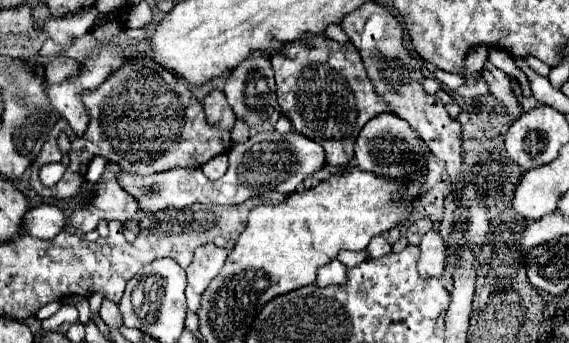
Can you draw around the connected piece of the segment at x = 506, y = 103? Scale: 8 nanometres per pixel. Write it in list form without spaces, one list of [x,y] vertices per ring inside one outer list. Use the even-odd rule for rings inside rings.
[[[486,64],[484,70],[482,70],[482,78],[490,86],[492,96],[496,100],[500,100],[500,104],[506,108],[506,114],[508,114],[510,122],[516,120],[522,114],[522,108],[520,108],[520,104],[518,104],[518,100],[516,100],[516,96],[512,92],[512,86],[510,86],[508,76],[502,70],[494,68],[492,64]]]

